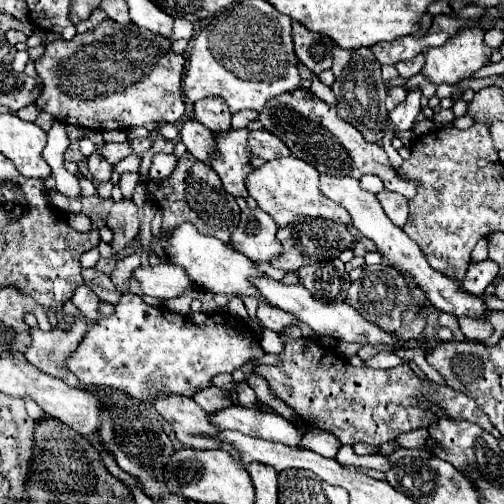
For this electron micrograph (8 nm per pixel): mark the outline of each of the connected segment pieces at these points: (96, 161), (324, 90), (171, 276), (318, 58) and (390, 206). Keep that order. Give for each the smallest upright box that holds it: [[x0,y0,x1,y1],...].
[[88,152,112,188],[309,75,336,105],[134,262,194,300],[292,22,332,74],[376,190,408,228]]

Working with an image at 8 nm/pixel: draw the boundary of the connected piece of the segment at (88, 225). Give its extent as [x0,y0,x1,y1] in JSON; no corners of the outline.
[68,214,92,232]

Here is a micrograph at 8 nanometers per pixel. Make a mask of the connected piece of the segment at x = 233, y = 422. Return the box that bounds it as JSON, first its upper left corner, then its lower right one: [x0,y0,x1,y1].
[212,404,304,448]

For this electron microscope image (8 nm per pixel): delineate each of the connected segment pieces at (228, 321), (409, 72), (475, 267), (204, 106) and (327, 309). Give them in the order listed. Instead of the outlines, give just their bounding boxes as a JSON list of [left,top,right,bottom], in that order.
[[66,284,266,402],[396,54,424,78],[462,260,498,294],[194,98,230,132],[254,276,398,346]]

